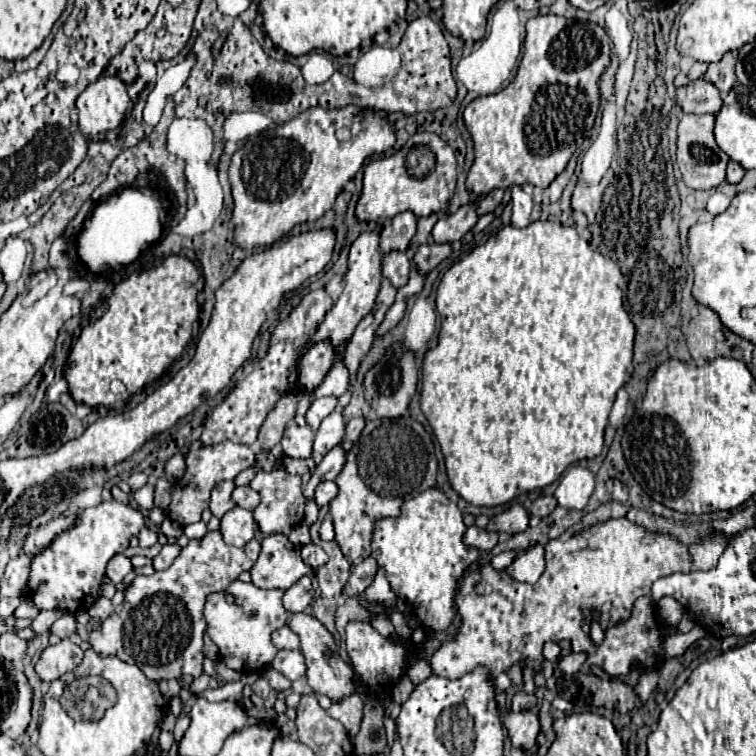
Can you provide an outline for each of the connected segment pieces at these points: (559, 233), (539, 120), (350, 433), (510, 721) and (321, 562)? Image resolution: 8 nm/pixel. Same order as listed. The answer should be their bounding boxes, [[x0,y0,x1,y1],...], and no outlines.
[[420,221,634,507],[464,15,610,193],[346,417,366,441],[504,711,540,751],[302,543,328,569]]

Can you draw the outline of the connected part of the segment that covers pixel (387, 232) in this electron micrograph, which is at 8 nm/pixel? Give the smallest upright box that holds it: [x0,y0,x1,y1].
[380,211,416,253]

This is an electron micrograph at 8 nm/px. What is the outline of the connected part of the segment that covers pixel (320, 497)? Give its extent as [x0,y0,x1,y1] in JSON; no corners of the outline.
[314,481,338,507]

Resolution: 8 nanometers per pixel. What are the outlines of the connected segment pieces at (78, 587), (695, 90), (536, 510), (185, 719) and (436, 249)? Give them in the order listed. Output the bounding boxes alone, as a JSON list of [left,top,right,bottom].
[[24,501,144,615],[678,79,722,115],[528,497,556,517],[173,715,190,744],[414,243,450,275]]

